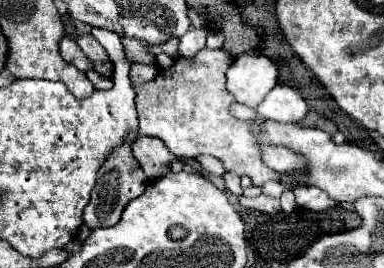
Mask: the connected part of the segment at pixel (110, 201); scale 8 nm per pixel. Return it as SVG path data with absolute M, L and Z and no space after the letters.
M129 131L123 139L123 143L119 147L115 147L105 163L101 165L99 173L97 173L97 183L91 191L91 199L83 211L83 221L87 223L89 229L97 229L97 227L109 227L109 225L115 225L119 219L121 219L121 213L123 209L127 207L127 203L135 197L139 197L145 187L147 187L147 175L141 171L141 165L137 163L137 159L133 157L133 143L135 139L139 137L139 133L135 131Z

